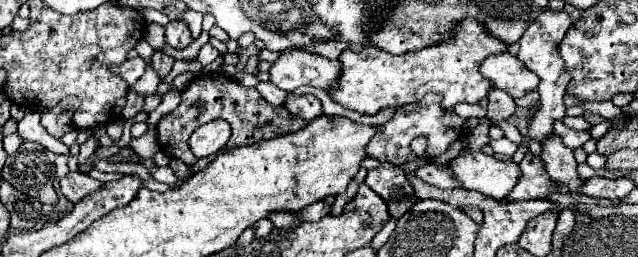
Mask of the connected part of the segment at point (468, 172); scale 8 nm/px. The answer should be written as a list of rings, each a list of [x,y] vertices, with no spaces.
[[[484,118],[481,122],[469,136],[467,151],[462,155],[457,155],[455,159],[451,159],[449,169],[453,171],[453,177],[459,179],[465,189],[479,191],[479,193],[483,193],[487,197],[493,197],[493,199],[503,199],[515,187],[521,171],[519,171],[519,165],[515,165],[513,161],[499,161],[493,155],[483,153],[482,147],[490,142],[488,132],[492,122],[487,118]]]

